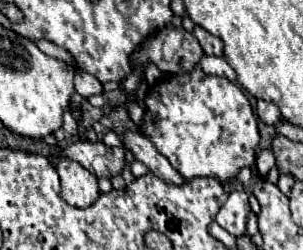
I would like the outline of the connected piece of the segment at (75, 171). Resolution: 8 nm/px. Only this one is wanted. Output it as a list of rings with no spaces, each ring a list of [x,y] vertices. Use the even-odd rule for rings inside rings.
[[[67,157],[55,161],[55,169],[61,177],[61,197],[73,207],[89,207],[99,199],[97,177],[91,175],[81,163],[75,163]]]

